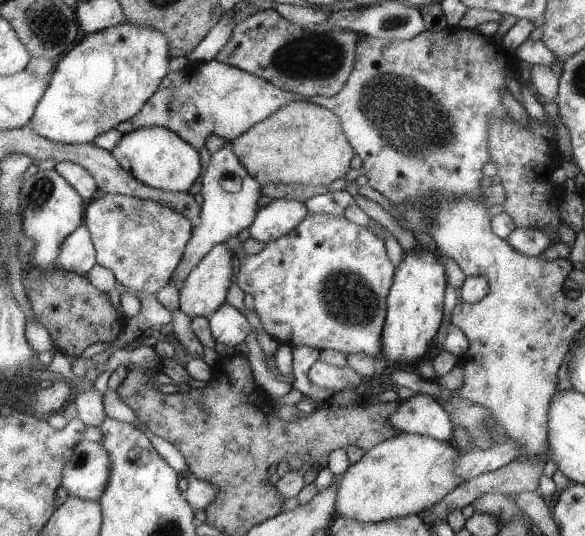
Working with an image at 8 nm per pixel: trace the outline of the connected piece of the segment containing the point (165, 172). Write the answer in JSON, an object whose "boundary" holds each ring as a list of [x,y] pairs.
{"boundary":[[[142,126],[122,134],[114,147],[110,148],[117,164],[138,182],[162,191],[188,191],[200,173],[198,151],[186,143],[176,132],[160,126]]]}

